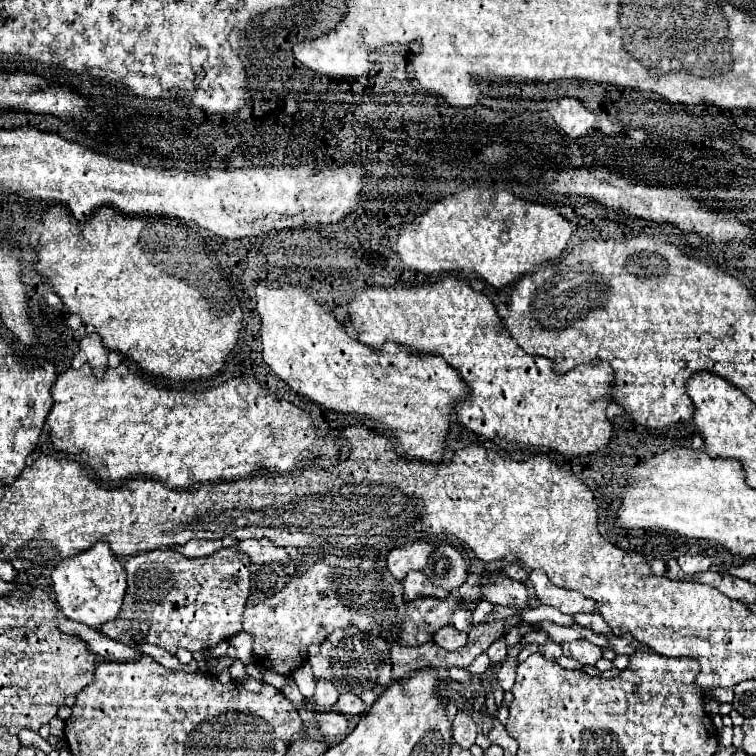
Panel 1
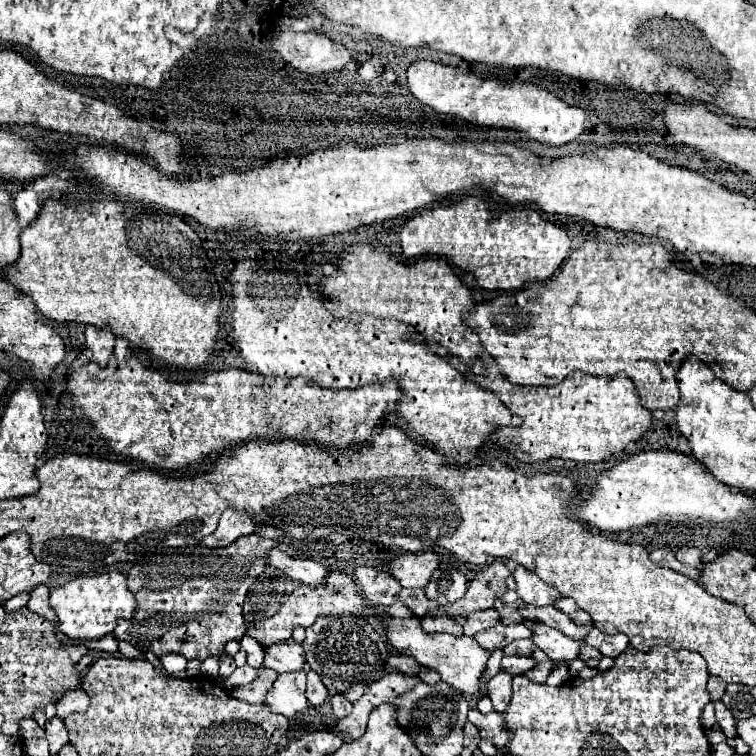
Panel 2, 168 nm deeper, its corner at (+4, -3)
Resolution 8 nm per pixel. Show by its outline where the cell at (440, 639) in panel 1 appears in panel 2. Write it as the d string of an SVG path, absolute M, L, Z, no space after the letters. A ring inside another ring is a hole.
M425 614L421 620L421 626L427 634L451 634L451 636L463 636L463 628L455 622L455 618L445 614Z

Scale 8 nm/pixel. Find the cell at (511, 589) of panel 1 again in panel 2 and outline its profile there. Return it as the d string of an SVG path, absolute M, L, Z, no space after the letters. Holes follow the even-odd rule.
M521 604L519 606L521 616L527 620L537 620L543 622L551 628L557 628L561 632L565 632L567 636L575 638L575 640L583 640L589 632L589 626L575 626L569 616L565 616L561 610L557 610L555 606L533 606L533 604Z

